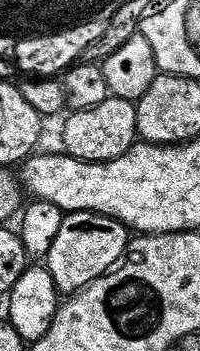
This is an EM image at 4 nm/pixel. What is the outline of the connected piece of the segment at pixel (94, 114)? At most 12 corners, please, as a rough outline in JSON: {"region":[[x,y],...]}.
{"region":[[112,94],[70,111],[64,155],[123,158],[138,143],[137,106]]}

